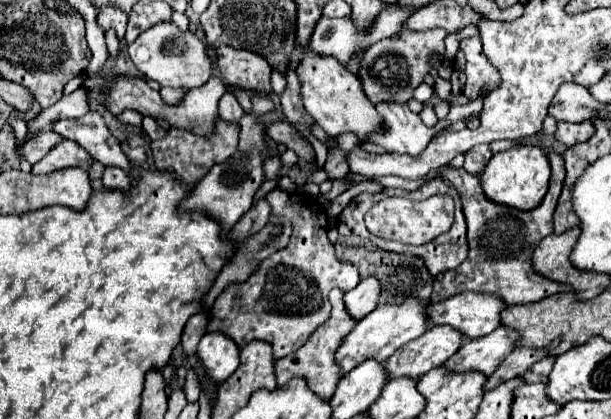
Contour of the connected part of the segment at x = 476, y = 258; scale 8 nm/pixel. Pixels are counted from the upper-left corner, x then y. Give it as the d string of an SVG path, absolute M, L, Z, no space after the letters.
M547 152L547 158L551 162L549 187L541 204L533 210L515 210L515 208L511 210L509 206L495 204L493 200L489 200L485 196L485 192L481 190L479 173L469 174L463 168L455 168L449 164L439 168L439 172L441 172L439 178L451 182L459 190L459 196L463 202L463 214L467 220L469 256L455 270L447 270L447 272L435 276L433 294L431 294L433 302L451 298L451 296L467 292L467 290L477 290L477 292L501 294L501 298L513 306L513 304L539 302L547 296L571 290L569 284L549 280L543 274L535 272L533 262L531 262L531 256L533 256L533 250L537 248L537 244L545 236L553 234L553 212L555 212L557 198L561 194L563 180L565 180L563 158L553 152Z

